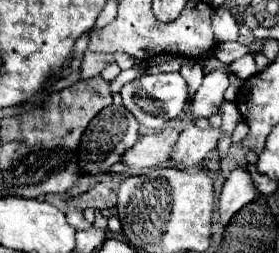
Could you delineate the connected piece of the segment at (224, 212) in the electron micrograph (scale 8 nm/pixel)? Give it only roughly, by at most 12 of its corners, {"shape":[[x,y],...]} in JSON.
{"shape":[[233,170],[219,196],[219,222],[249,204],[255,192],[249,172]]}

